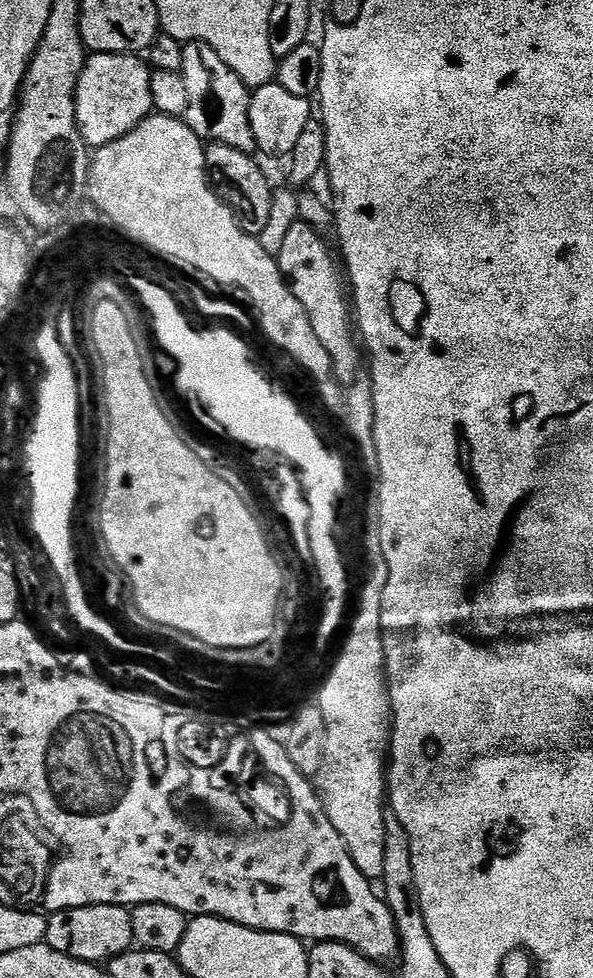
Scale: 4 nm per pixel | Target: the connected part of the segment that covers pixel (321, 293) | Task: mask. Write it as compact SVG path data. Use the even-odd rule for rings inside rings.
M297 222L286 234L278 263L280 273L287 280L294 298L302 302L306 310L306 318L310 318L310 326L314 326L314 334L318 334L322 346L326 346L326 354L330 354L335 379L348 382L362 366L362 352L354 335L354 312L350 307L350 292L346 287L345 273L334 252L332 257L332 252L323 238L325 237L310 225Z

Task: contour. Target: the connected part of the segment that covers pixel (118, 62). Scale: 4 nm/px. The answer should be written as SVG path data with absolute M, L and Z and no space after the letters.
M98 52L87 57L76 87L76 121L89 149L95 150L122 138L148 117L153 111L151 77L149 65L136 54Z

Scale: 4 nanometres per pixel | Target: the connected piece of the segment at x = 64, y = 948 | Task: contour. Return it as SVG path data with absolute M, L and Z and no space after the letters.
M118 904L67 908L48 916L44 938L48 947L58 950L58 954L66 954L75 960L107 962L133 947L132 914L127 907Z

